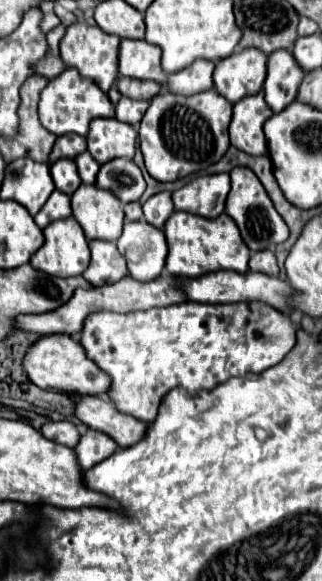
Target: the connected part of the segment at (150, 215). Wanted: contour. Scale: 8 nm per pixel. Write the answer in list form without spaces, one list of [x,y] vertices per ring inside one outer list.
[[[162,191],[162,193],[156,193],[152,195],[146,203],[144,203],[144,219],[148,223],[152,223],[154,227],[162,229],[166,219],[174,213],[174,205],[172,205],[172,199],[170,199],[170,193],[168,191]]]

